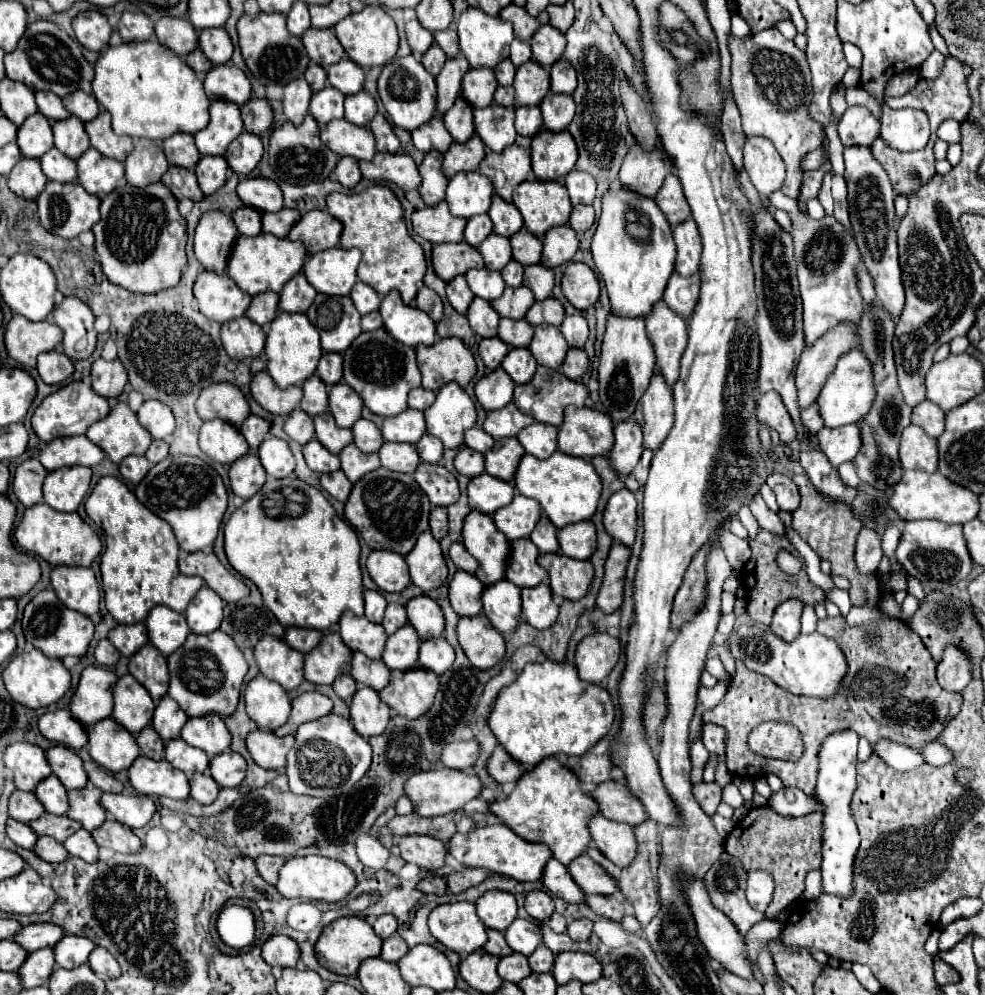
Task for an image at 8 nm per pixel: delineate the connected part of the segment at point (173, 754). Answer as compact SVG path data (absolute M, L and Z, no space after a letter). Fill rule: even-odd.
M180 737L166 743L166 761L172 767L186 773L188 777L192 777L194 773L204 773L210 763L210 759L204 751L200 751L196 747L188 747L186 741L182 741Z

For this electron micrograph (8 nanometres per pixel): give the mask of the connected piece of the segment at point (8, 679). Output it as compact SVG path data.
M32 649L30 653L16 655L8 663L8 667L4 669L4 685L16 703L26 705L30 709L38 709L38 707L52 705L64 697L64 693L70 689L70 673L60 659L46 657L42 651Z

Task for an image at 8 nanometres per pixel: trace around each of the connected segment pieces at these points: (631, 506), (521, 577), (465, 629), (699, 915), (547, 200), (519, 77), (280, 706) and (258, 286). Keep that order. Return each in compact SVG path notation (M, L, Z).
M628 489L616 491L604 509L606 533L626 547L632 547L636 537L636 499Z
M530 539L512 541L504 577L522 589L544 583L546 571L536 563L536 557L538 557L538 549Z
M480 613L476 617L460 617L456 625L458 643L466 657L478 669L490 669L504 657L504 637Z
M694 879L692 885L690 885L690 891L688 891L686 895L688 895L690 911L692 911L694 921L696 921L698 937L700 937L700 941L704 943L706 951L710 953L710 957L716 959L716 961L720 961L730 973L734 973L734 975L738 975L738 977L742 977L742 979L754 979L754 977L752 977L752 971L750 971L750 965L748 965L748 961L746 961L746 943L744 943L744 937L736 931L734 923L732 923L722 911L718 911L718 909L710 903L702 879Z
M530 179L514 189L514 205L524 217L524 225L538 239L552 227L568 223L572 205L568 191L558 181Z
M528 61L516 69L514 77L514 109L520 105L540 105L550 91L550 75L536 61Z
M256 675L246 685L244 703L248 717L258 725L258 729L274 731L284 725L290 715L290 699L286 691L262 675Z
M260 233L256 237L240 235L228 259L228 275L236 281L240 289L244 289L250 295L256 295L262 291L280 293L284 283L292 279L296 273L300 273L304 259L306 259L306 249L300 241L280 239L270 233Z

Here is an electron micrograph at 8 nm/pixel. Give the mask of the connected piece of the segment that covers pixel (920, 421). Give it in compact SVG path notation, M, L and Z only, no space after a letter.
M922 401L912 409L912 425L922 427L930 437L938 437L944 431L944 413L930 401Z

